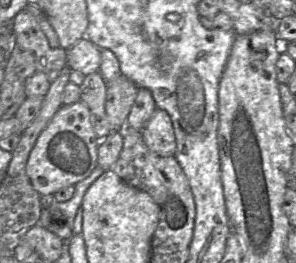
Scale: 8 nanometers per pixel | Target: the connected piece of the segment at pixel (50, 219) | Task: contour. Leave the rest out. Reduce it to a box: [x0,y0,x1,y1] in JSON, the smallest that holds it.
[37,166,105,240]

